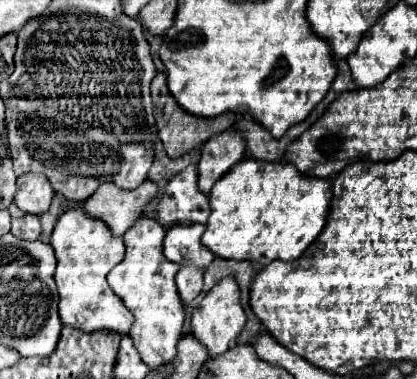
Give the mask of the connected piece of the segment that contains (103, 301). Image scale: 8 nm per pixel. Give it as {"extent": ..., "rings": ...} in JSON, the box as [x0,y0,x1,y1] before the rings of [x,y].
{"extent":[50,207,132,335],"rings":[[[76,207],[58,217],[50,245],[58,259],[54,281],[60,293],[58,313],[62,323],[86,333],[112,331],[128,335],[132,327],[132,311],[124,307],[122,299],[108,287],[106,281],[108,271],[120,263],[120,259],[124,259],[124,241],[120,237],[114,237],[104,221]]]}

